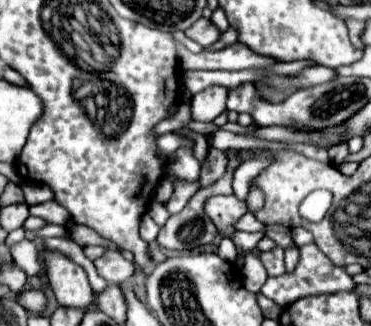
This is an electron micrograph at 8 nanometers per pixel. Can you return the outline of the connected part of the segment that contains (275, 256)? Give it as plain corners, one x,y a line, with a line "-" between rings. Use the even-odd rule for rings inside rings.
284,250
282,252
260,252
260,260
268,272
268,276
280,276
286,272
284,265

